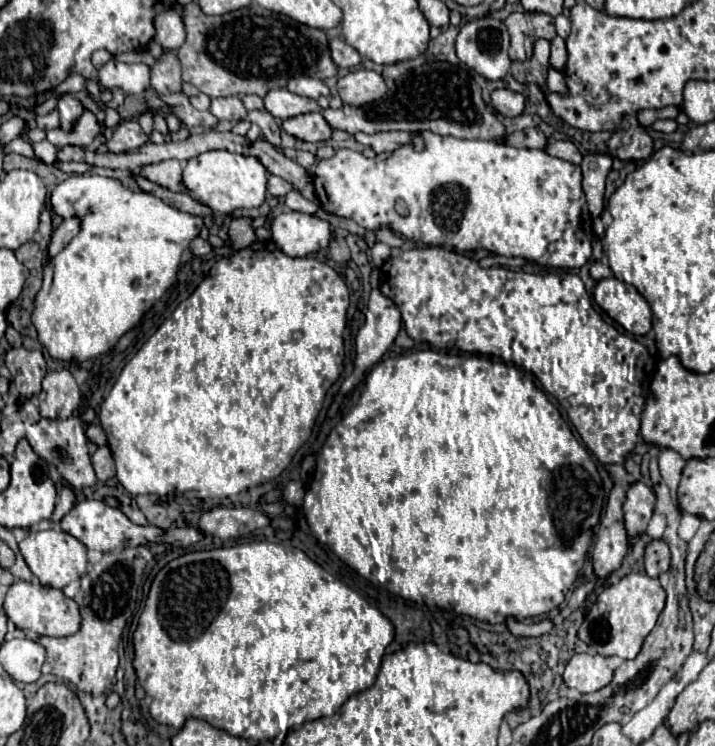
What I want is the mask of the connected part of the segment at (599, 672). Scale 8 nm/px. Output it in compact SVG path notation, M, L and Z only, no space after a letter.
M578 653L568 661L562 677L568 687L578 689L580 693L594 693L612 681L612 669L602 655Z

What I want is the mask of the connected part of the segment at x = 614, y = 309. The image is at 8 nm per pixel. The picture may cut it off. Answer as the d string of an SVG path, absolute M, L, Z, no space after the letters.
M616 277L600 279L594 289L594 301L628 333L646 335L652 329L652 311L636 287Z

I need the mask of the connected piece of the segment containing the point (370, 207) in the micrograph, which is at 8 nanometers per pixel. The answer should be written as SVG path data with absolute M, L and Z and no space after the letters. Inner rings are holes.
M430 131L420 133L426 139L426 147L424 151L414 151L410 145L400 147L398 151L390 153L384 159L366 159L362 153L358 151L350 151L350 149L338 149L330 159L320 159L316 163L314 169L314 187L316 187L316 195L320 199L320 205L324 211L346 217L356 221L360 227L364 229L378 229L380 225L388 223L392 227L394 233L400 233L406 239L412 241L420 241L426 245L438 245L438 247L446 247L446 249L454 249L454 251L472 251L472 249L486 249L504 257L522 257L528 263L534 265L548 265L548 267L562 267L562 269L578 269L582 267L590 255L592 255L592 236L593 236L593 223L588 207L586 207L586 199L582 193L582 173L580 173L580 165L574 165L570 161L546 155L546 151L542 149L516 149L504 143L496 143L496 141L478 141L478 139L456 139L456 137L442 137L442 135L430 135ZM396 199L404 199L408 205L408 217L400 217L394 211L394 201Z

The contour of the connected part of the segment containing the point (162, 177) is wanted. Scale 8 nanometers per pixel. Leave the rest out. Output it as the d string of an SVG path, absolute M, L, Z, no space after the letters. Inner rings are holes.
M176 159L162 161L156 165L146 165L140 169L140 175L170 189L170 191L182 191L186 193L186 187L182 185L182 165ZM184 187L184 189L182 189Z

